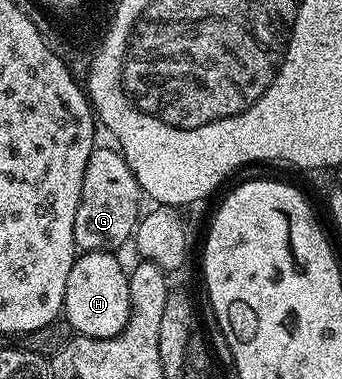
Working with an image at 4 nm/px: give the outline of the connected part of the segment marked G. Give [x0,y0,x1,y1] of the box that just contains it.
[74,147,142,253]

